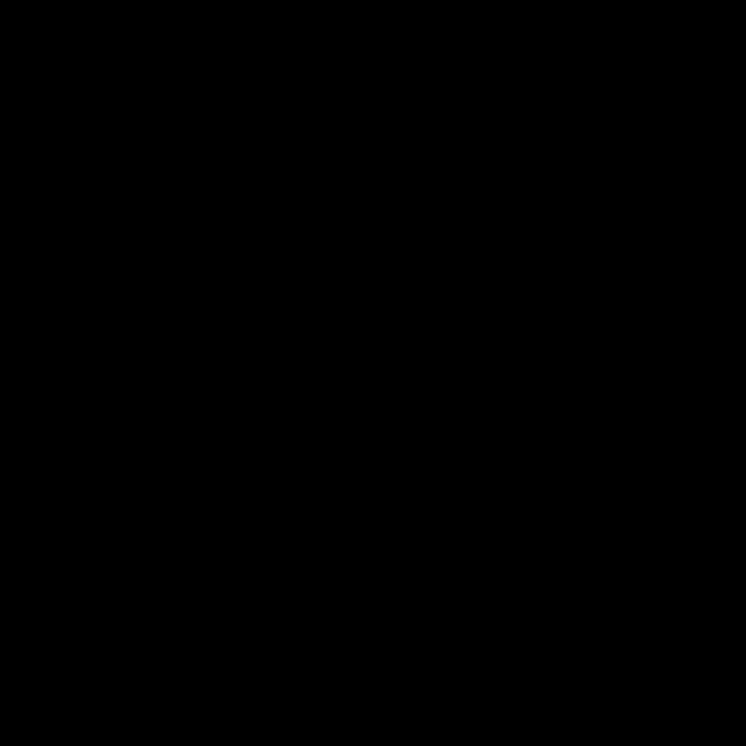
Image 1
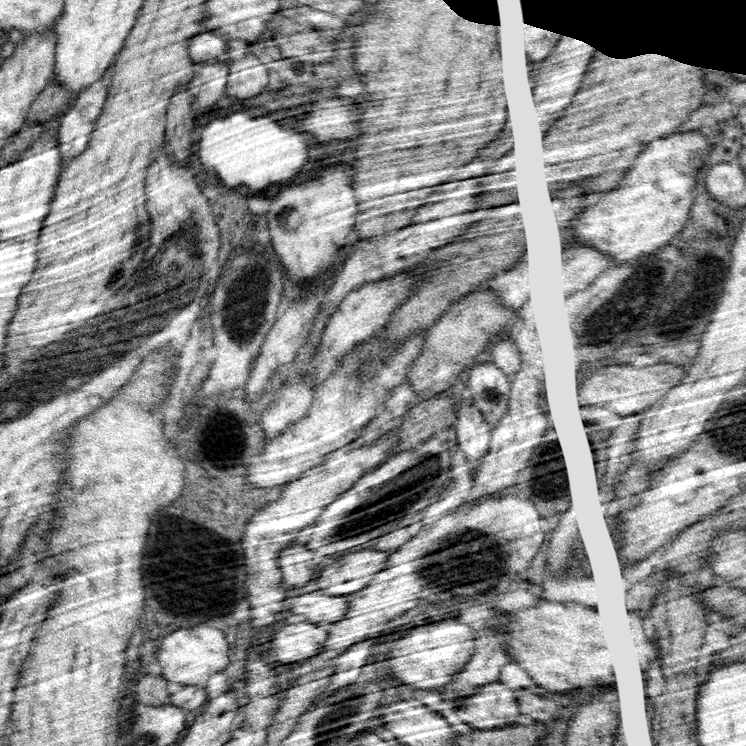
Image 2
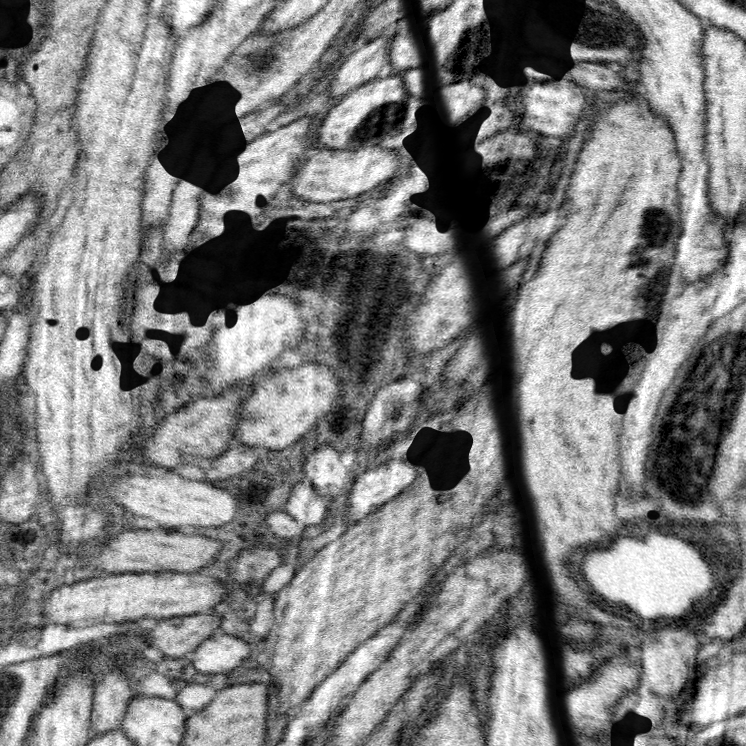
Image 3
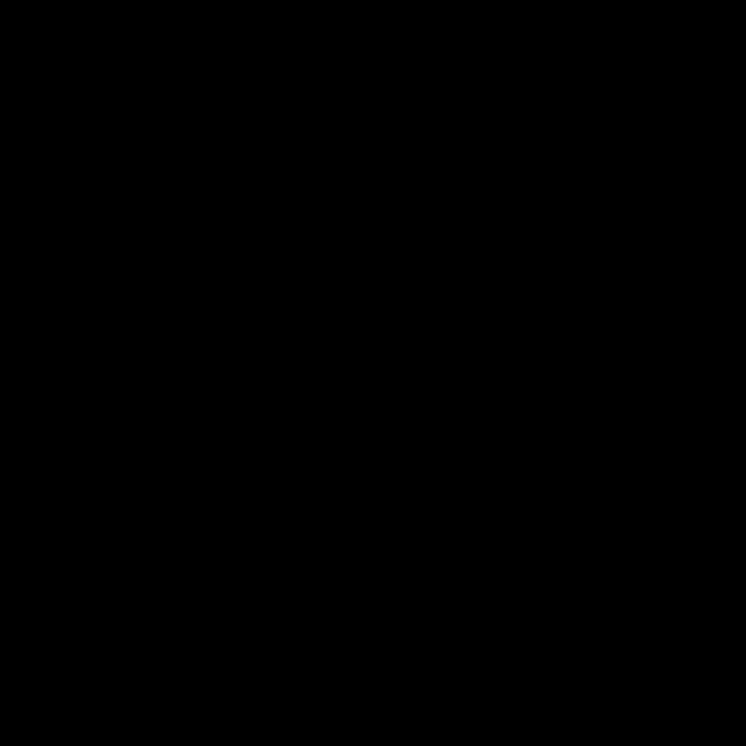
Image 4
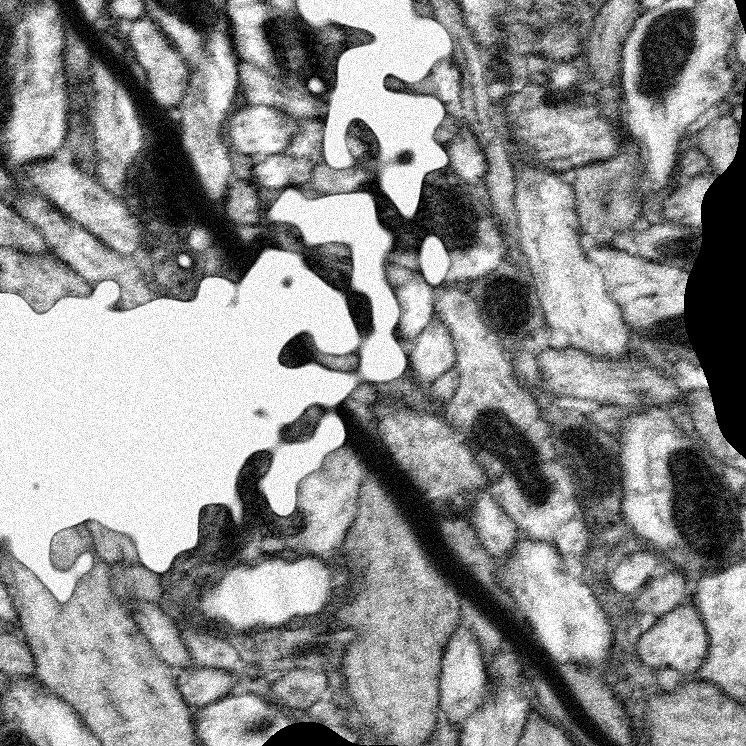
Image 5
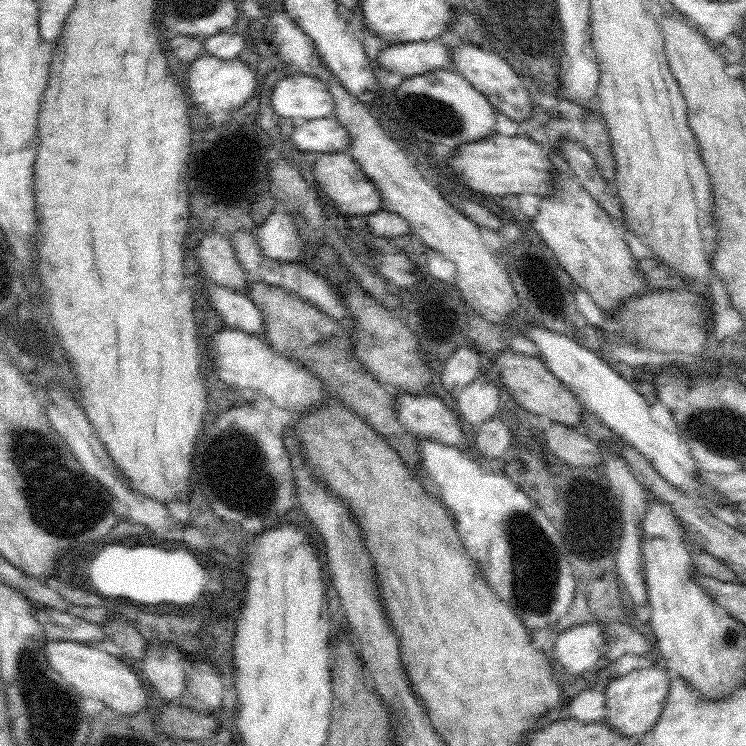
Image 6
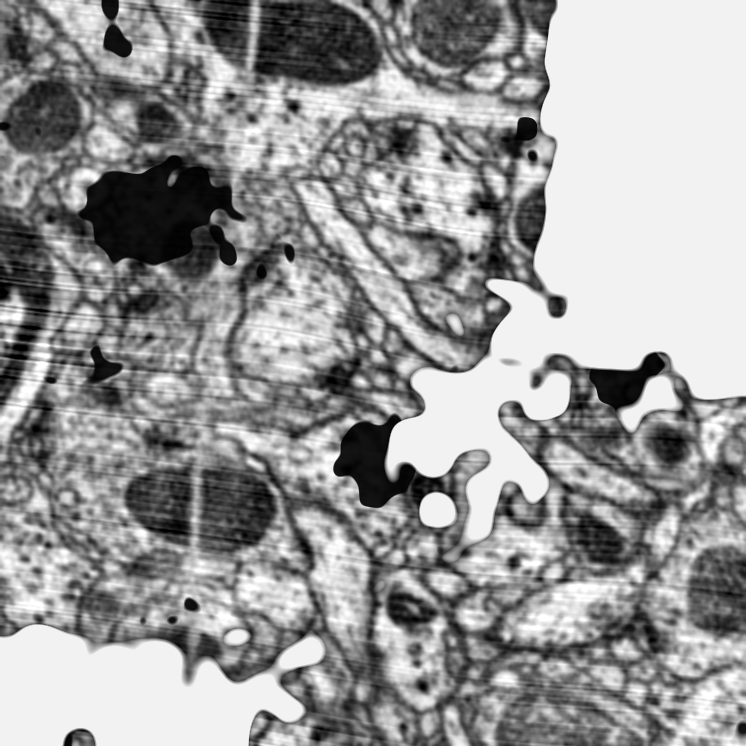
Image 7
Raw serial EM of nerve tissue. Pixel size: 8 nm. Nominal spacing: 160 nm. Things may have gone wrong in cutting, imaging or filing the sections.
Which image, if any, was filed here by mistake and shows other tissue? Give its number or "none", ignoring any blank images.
7

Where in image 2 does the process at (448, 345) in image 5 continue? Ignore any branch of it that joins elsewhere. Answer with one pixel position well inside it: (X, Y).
(490, 386)

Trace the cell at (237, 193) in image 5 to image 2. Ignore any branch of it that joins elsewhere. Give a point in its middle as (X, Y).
(298, 569)

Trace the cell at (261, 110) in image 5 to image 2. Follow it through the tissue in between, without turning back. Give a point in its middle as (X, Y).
(294, 643)

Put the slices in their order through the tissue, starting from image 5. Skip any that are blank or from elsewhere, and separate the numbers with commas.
5, 2, 6, 3

